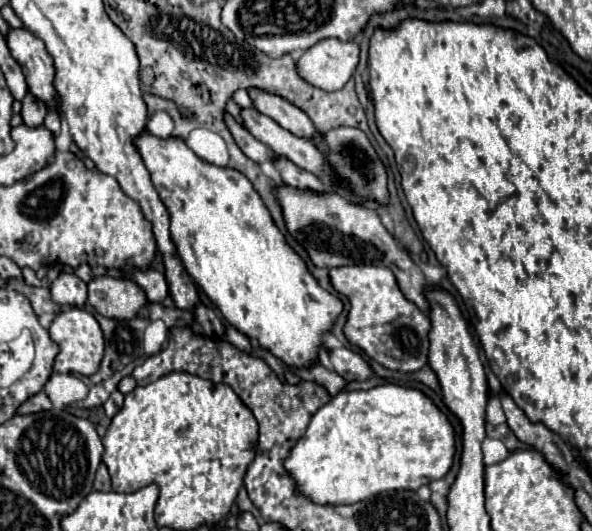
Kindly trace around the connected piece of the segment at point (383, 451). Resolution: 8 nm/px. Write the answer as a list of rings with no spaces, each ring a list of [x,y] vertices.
[[[379,385],[367,391],[341,391],[325,403],[309,421],[305,433],[285,459],[297,493],[317,505],[353,505],[383,491],[415,491],[429,481],[441,479],[455,455],[455,433],[447,417],[417,389],[401,385]]]

